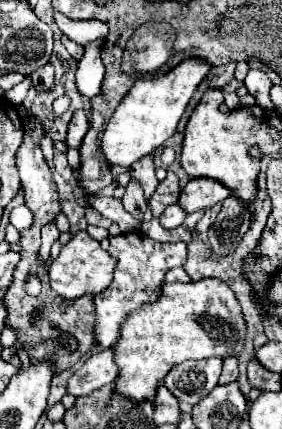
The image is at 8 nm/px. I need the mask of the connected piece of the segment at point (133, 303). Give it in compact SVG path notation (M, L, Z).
M128 232L120 236L110 236L108 254L114 254L118 264L114 270L112 284L100 294L94 296L96 306L96 326L94 326L94 342L98 348L112 348L120 338L120 326L128 318L130 312L140 310L146 302L154 302L162 294L164 274L174 266L184 266L186 262L186 244L160 244L148 238L144 232Z

